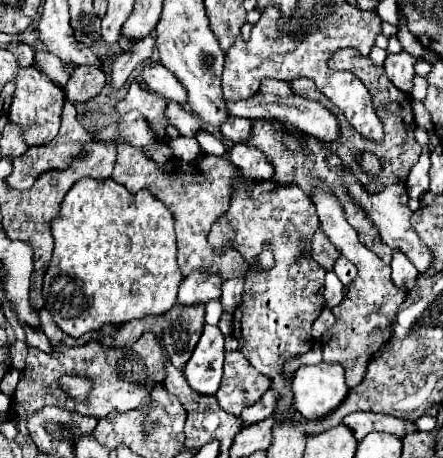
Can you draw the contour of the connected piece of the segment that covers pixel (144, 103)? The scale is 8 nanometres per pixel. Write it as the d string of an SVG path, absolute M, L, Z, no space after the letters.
M134 81L124 99L117 103L117 109L119 109L120 114L125 114L132 110L143 113L143 117L153 125L159 141L165 141L169 135L171 137L179 135L175 129L169 129L165 125L165 113L163 113L165 105L167 105L167 101L163 97L157 97L157 93L147 91L146 88Z

